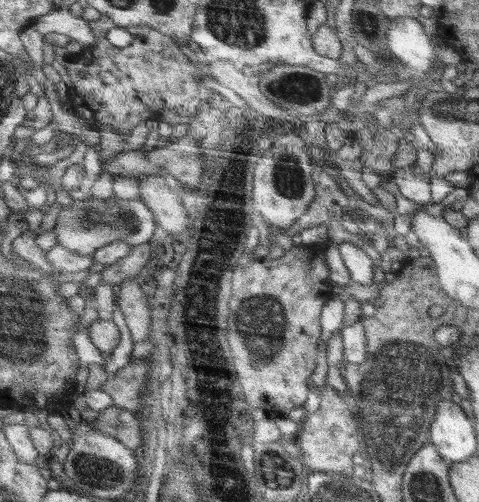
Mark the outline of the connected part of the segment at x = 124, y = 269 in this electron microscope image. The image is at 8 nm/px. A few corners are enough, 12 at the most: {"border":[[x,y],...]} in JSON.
{"border":[[148,242],[132,247],[127,257],[104,268],[101,282],[120,285],[147,265]]}

